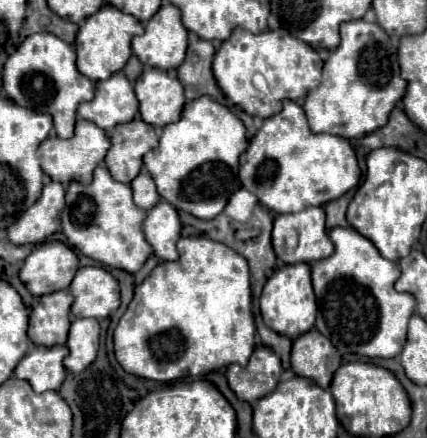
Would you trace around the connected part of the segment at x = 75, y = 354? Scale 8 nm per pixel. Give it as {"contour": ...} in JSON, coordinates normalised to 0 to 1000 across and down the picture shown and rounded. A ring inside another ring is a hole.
{"contour":[[[187,726],[169,737],[155,783],[164,811],[150,820],[150,838],[164,852],[183,856],[215,833],[230,801],[230,765],[234,765],[234,742],[220,726]]]}

